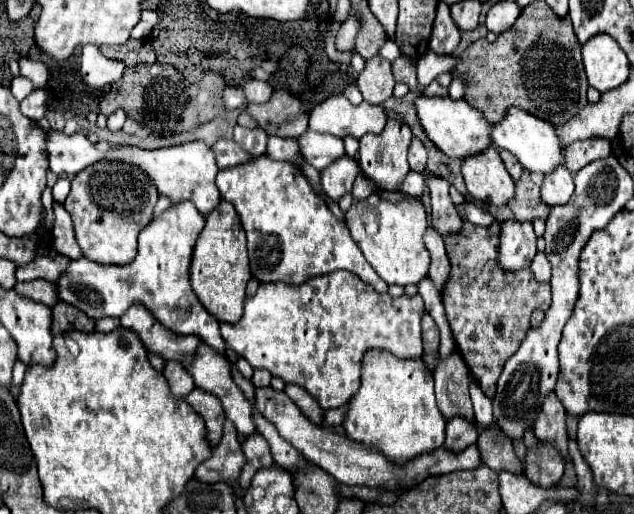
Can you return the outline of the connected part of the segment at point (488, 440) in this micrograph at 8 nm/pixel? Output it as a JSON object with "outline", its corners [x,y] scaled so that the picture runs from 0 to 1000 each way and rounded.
{"outline":[[[773,827],[760,835],[754,858],[751,858],[760,901],[770,905],[779,916],[804,916],[811,924],[823,924],[823,901],[811,881],[808,854],[801,854],[782,827]]]}

